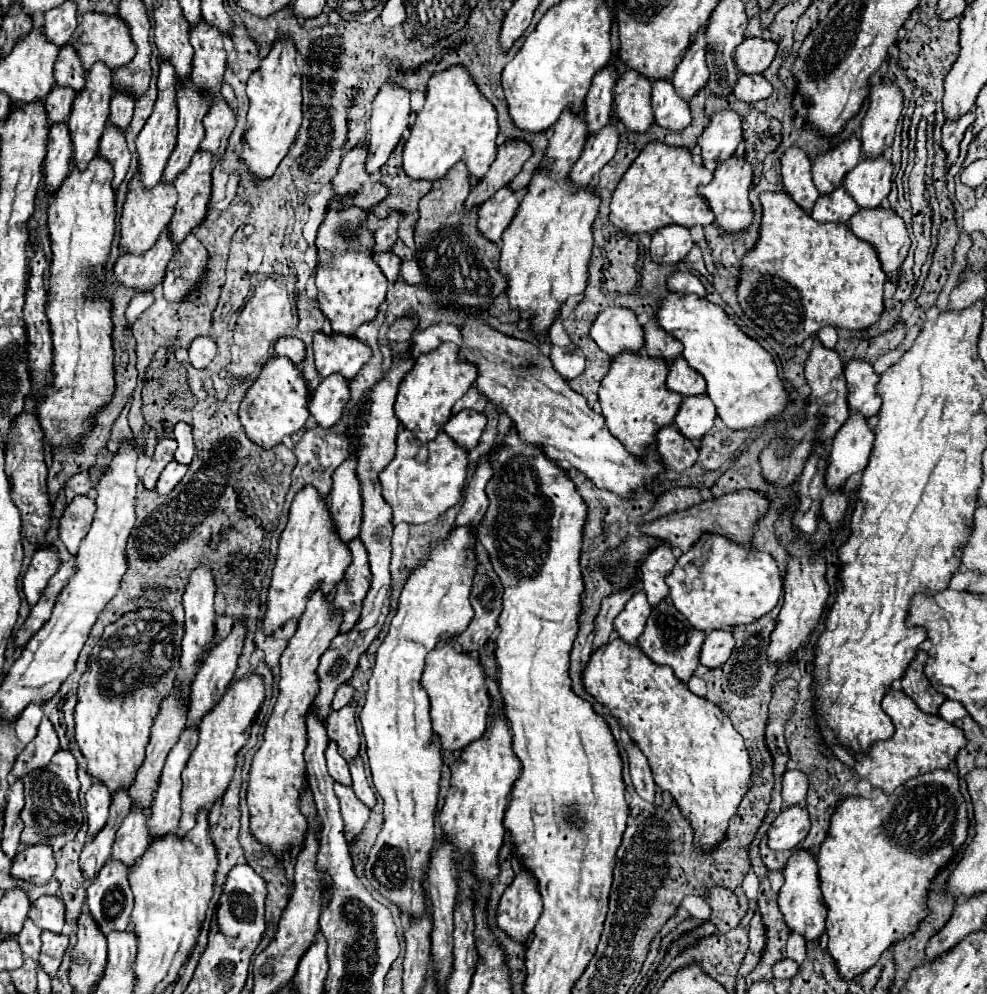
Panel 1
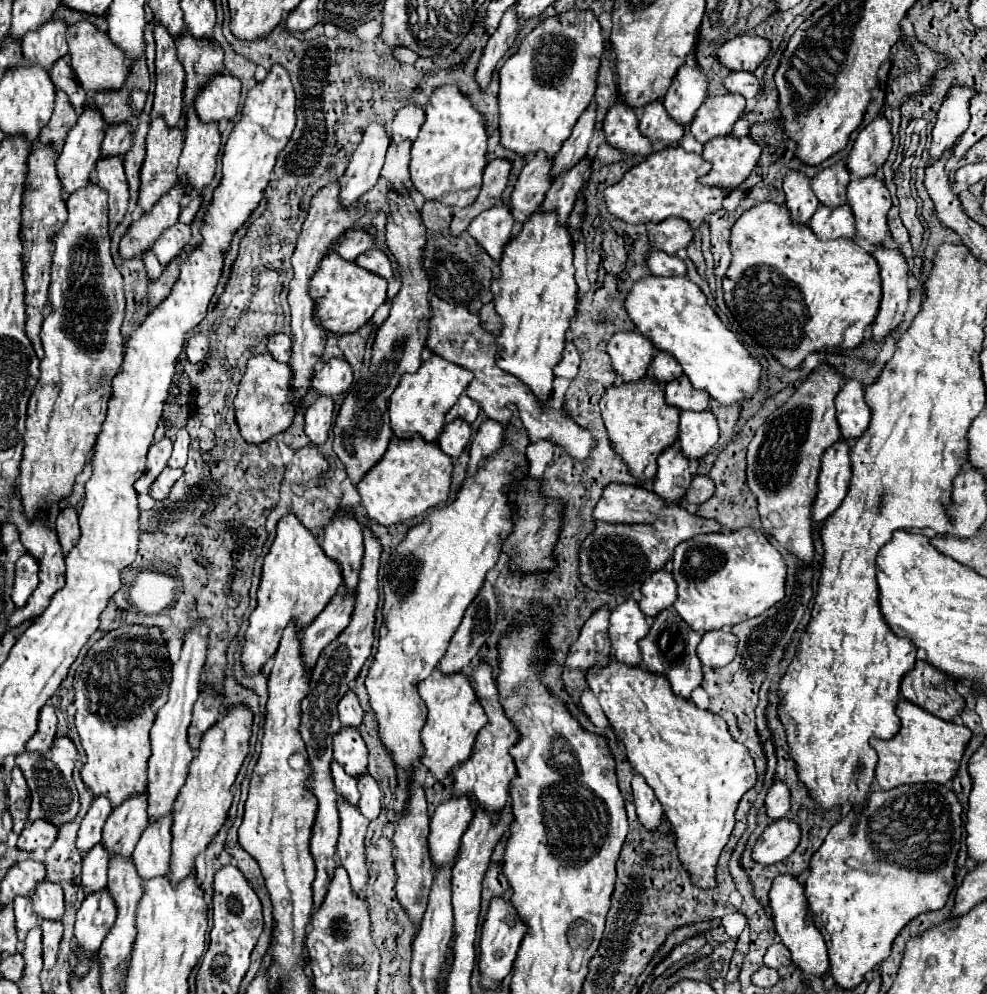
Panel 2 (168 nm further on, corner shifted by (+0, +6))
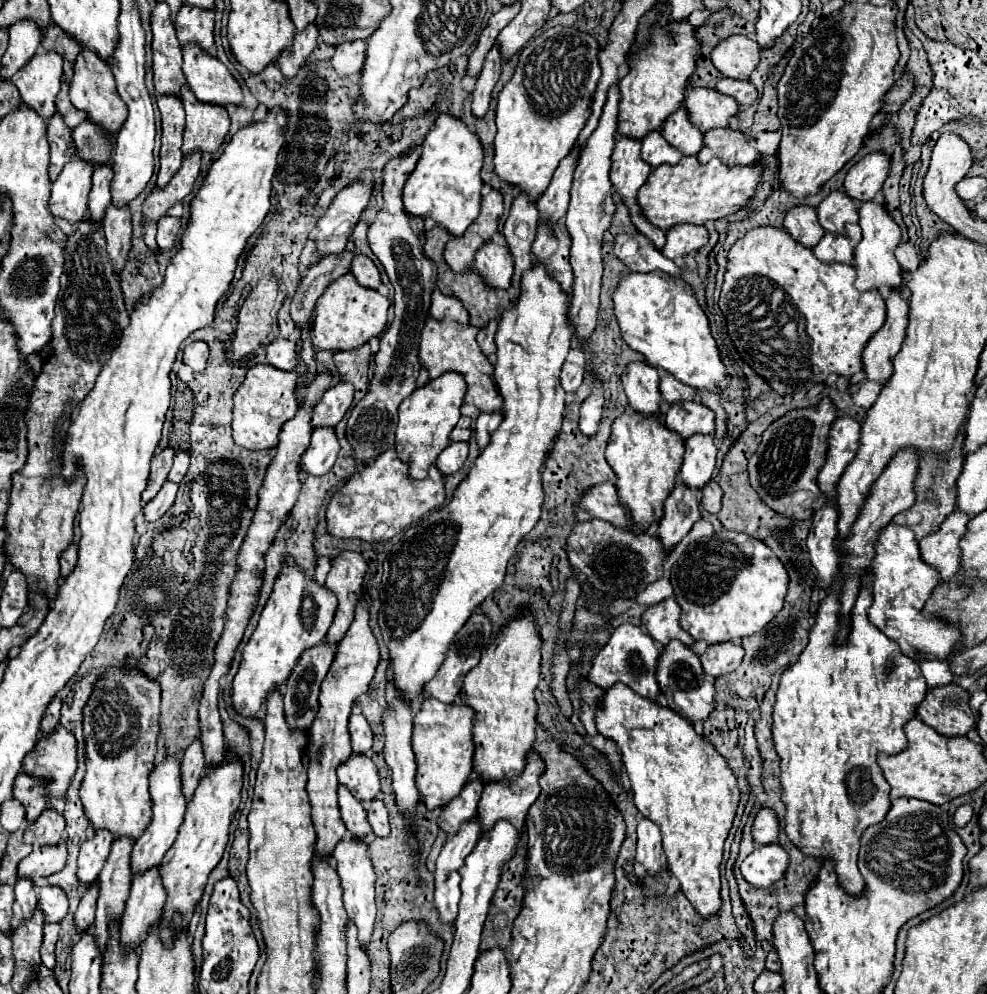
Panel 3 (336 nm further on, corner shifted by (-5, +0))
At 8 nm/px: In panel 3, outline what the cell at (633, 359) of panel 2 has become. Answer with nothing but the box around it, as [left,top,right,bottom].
[623,362,661,416]

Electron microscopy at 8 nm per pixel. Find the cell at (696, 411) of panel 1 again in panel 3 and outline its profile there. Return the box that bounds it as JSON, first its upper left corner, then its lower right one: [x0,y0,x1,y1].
[679,434,717,490]

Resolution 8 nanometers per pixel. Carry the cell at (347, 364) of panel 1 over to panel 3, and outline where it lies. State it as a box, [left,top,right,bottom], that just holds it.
[311,382,353,428]

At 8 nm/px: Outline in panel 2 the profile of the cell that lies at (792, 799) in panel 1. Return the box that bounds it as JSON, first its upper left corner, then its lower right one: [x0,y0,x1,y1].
[766,782,790,818]

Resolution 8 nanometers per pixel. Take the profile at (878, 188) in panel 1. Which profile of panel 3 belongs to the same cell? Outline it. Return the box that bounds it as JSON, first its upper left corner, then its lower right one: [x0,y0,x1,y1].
[855,202,903,294]

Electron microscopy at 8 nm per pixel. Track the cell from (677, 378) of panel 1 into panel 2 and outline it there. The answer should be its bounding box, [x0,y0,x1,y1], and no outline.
[664,374,708,410]

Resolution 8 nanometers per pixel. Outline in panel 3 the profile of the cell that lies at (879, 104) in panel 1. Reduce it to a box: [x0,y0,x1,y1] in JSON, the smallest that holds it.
[843,152,891,202]

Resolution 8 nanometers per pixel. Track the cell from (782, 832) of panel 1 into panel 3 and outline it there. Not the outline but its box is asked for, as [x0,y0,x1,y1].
[741,844,789,888]

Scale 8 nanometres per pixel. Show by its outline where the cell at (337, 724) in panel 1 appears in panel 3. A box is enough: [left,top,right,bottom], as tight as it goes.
[337,754,379,802]

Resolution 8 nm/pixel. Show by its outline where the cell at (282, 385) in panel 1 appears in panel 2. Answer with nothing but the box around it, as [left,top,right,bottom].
[234,334,296,444]

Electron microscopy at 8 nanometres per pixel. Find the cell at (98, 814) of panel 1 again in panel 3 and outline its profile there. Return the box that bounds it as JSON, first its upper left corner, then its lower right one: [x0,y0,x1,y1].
[77,830,113,888]

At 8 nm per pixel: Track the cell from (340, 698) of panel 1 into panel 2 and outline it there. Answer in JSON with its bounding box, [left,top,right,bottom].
[338,690,364,726]

